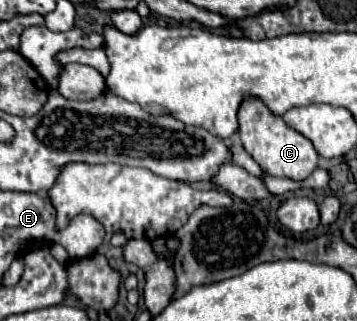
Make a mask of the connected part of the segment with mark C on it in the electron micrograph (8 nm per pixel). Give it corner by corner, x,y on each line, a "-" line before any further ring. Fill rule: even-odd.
247,99
239,109
239,139
245,151
259,163
263,173
271,177
287,177
293,181
303,181
317,169
317,151
313,143
301,133
293,131
281,117
271,115
271,111
259,99

